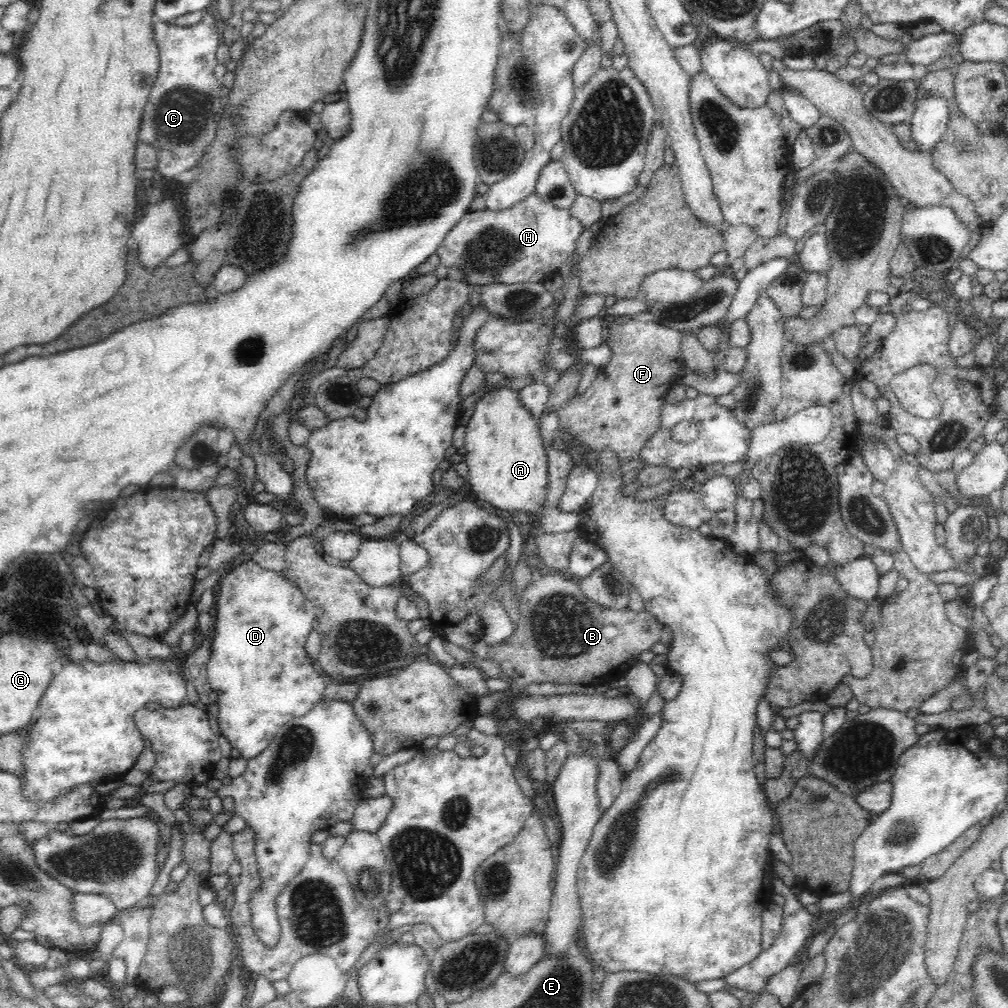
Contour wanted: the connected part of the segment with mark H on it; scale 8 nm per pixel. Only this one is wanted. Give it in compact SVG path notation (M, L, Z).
M534 192L524 200L521 200L516 206L507 208L503 211L494 212L490 209L486 209L478 212L466 212L466 214L464 214L464 216L462 216L460 220L458 220L456 224L446 232L446 236L444 236L444 240L441 241L436 253L440 257L441 264L447 268L457 266L457 268L462 270L461 276L463 276L465 282L471 286L474 284L492 284L492 282L497 282L498 284L522 284L522 282L543 283L544 281L550 280L550 278L558 272L560 266L573 255L577 240L579 239L583 228L583 224L580 224L580 221L576 220L576 217L573 216L570 209L556 208L556 205L552 204L552 201L545 201L540 195L538 195L538 193Z

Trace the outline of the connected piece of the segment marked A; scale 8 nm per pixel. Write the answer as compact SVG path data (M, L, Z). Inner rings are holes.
M496 388L482 395L476 402L465 435L461 452L469 468L466 479L479 502L498 512L510 514L517 510L518 520L538 518L534 512L544 504L547 494L547 455L539 421L522 407L518 392Z

